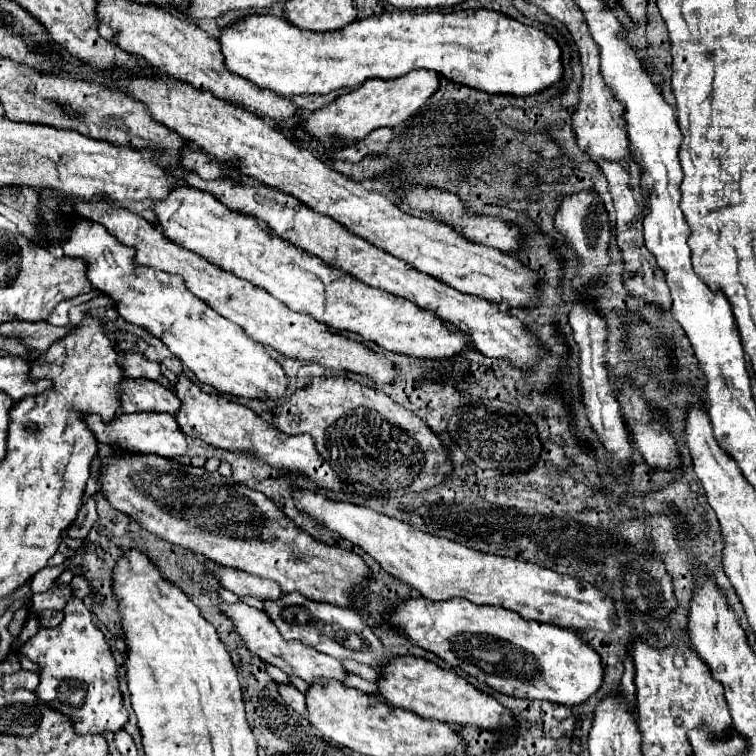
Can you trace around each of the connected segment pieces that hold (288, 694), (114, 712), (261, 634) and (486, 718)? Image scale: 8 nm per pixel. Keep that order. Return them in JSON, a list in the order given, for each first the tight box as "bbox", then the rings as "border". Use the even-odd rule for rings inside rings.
[{"bbox":[278,684,306,712],"border":[[[278,684],[278,692],[284,698],[284,702],[290,708],[294,708],[296,712],[304,712],[306,710],[306,698],[304,698],[304,694],[298,688],[294,688],[292,684]]]},{"bbox":[20,598,128,734],"border":[[[72,598],[64,606],[64,622],[58,628],[40,628],[20,654],[42,668],[36,694],[48,706],[68,714],[78,734],[118,732],[128,722],[128,712],[118,688],[118,672],[104,634],[94,626],[84,600]]]},{"bbox":[220,602,346,684],"border":[[[220,602],[220,610],[226,612],[226,616],[232,620],[234,624],[234,630],[238,632],[238,636],[244,640],[246,648],[256,654],[258,658],[262,658],[264,662],[272,664],[272,666],[278,666],[282,672],[286,674],[294,674],[294,676],[300,676],[302,680],[306,680],[308,684],[312,684],[316,678],[336,678],[336,680],[344,680],[346,676],[346,670],[342,668],[340,660],[336,658],[330,658],[328,654],[322,654],[310,646],[304,646],[302,642],[298,640],[290,640],[286,642],[278,628],[274,626],[274,622],[258,608],[250,608],[246,606],[244,602],[236,602],[236,604],[228,604],[228,602]]]},{"bbox":[378,654,514,730],"border":[[[406,654],[406,656],[390,658],[390,662],[386,662],[386,666],[382,666],[380,670],[378,694],[392,706],[410,710],[422,718],[440,720],[448,724],[478,726],[488,730],[498,730],[498,728],[506,728],[508,724],[514,724],[514,716],[510,714],[510,710],[506,710],[492,696],[476,690],[456,672],[444,670],[438,664],[424,660],[420,656]]]}]

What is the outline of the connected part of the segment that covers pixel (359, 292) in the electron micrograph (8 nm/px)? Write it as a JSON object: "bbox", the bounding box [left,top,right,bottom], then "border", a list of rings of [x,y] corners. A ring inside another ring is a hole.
{"bbox":[154,186,472,360],"border":[[[178,186],[166,200],[156,202],[154,212],[164,236],[172,242],[270,292],[290,310],[310,314],[314,320],[324,322],[330,328],[356,332],[364,340],[390,352],[434,360],[450,358],[472,346],[466,334],[446,324],[436,314],[414,306],[410,300],[366,286],[342,270],[334,270],[320,258],[314,258],[298,246],[282,240],[266,222],[226,208],[212,194]]]}

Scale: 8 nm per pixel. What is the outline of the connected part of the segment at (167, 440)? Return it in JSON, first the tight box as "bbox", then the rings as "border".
{"bbox":[86,412,186,458],"border":[[[134,412],[134,414],[118,414],[112,422],[102,422],[98,414],[88,414],[86,424],[90,432],[96,436],[98,442],[104,444],[118,444],[120,448],[126,448],[130,452],[140,454],[158,454],[164,458],[180,458],[186,454],[186,436],[176,424],[176,418],[166,412]]]}

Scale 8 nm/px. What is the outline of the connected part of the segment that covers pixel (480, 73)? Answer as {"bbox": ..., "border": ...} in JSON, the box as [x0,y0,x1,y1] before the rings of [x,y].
{"bbox":[218,10,562,96],"border":[[[460,10],[452,14],[428,12],[392,12],[364,20],[354,20],[336,32],[306,32],[292,26],[286,18],[250,14],[226,26],[218,38],[224,54],[224,64],[230,72],[240,74],[258,88],[272,90],[280,96],[294,94],[328,94],[338,88],[358,88],[368,78],[400,78],[410,70],[432,70],[452,82],[484,90],[490,94],[536,94],[562,78],[560,46],[542,30],[524,26],[502,12],[492,10]]]}

